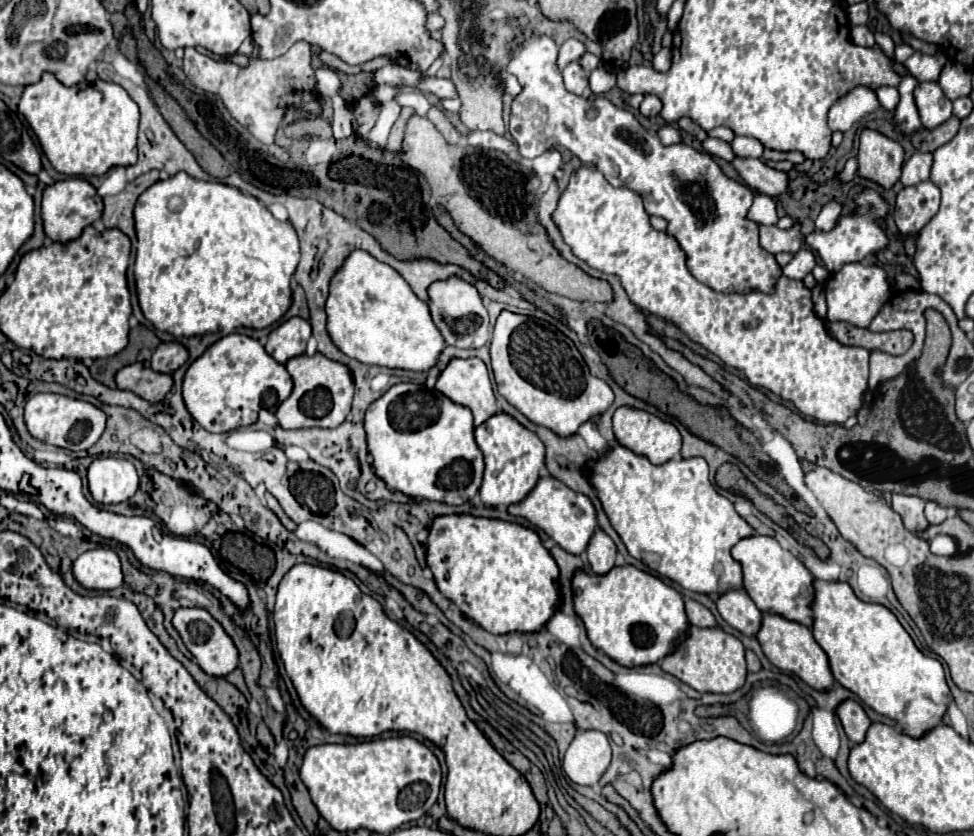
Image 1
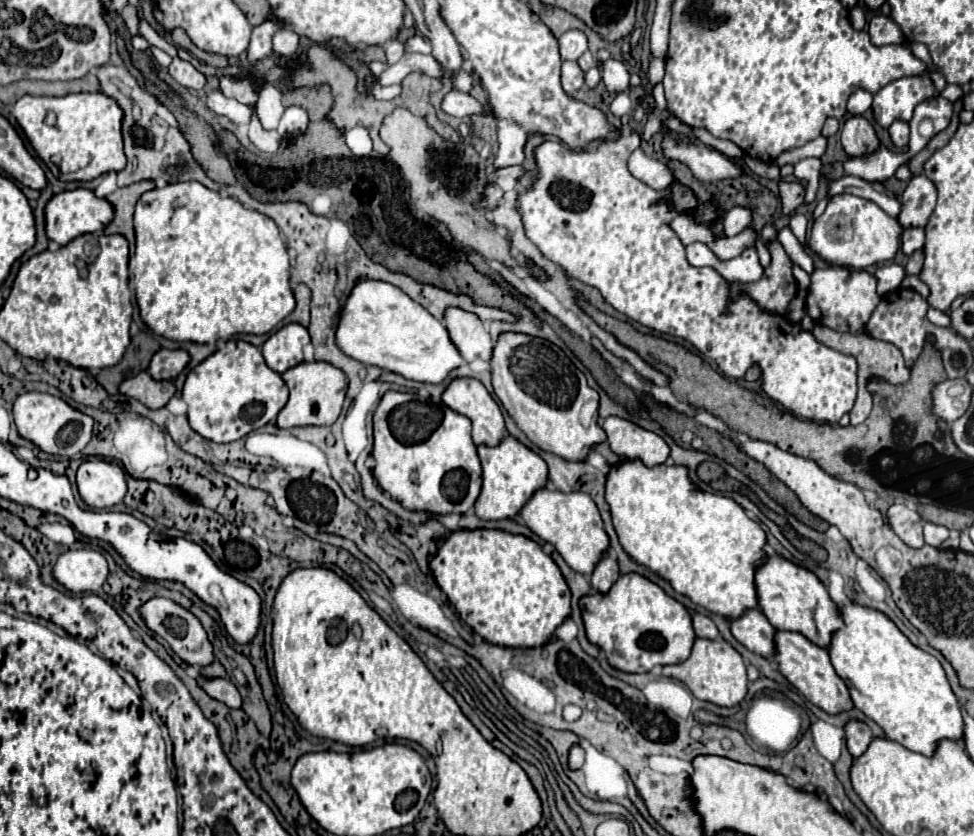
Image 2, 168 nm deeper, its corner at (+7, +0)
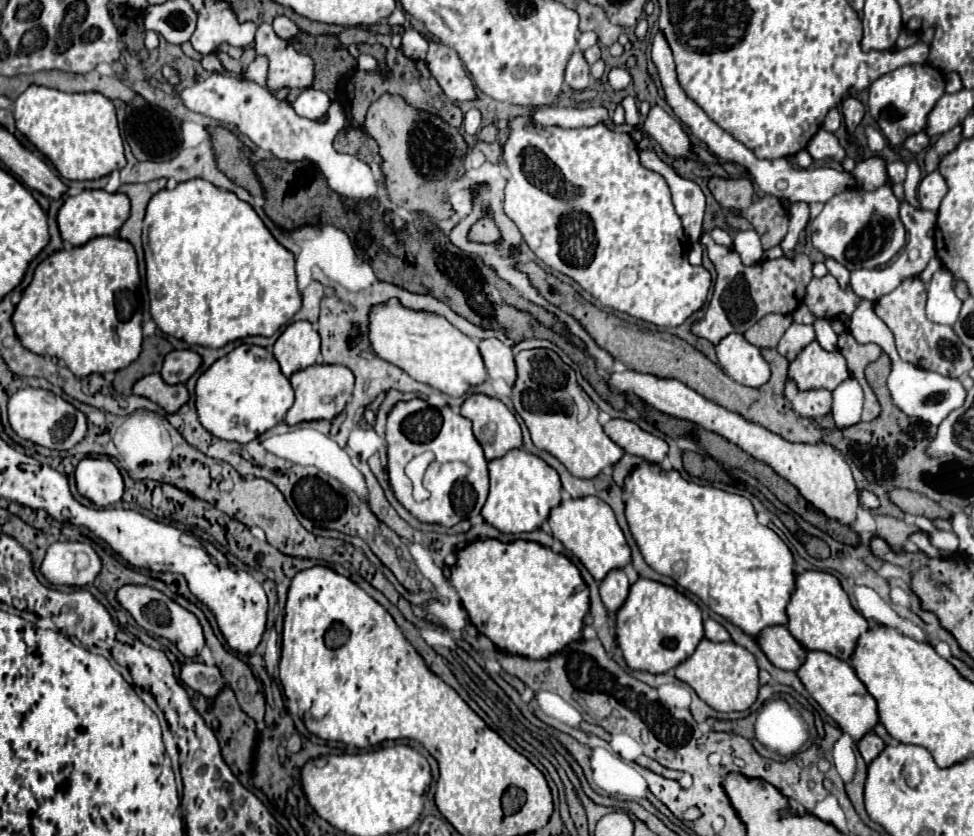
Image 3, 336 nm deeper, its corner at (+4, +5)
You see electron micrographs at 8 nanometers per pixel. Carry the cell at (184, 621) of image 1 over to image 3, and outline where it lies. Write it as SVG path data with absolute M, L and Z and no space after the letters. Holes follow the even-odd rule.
M130 584L130 586L122 586L116 596L118 596L118 602L134 616L134 620L146 632L170 640L172 644L176 644L176 648L186 658L196 658L202 652L202 648L206 646L204 632L202 632L202 626L200 626L198 618L192 612L188 612L186 608L182 608L180 604L176 604L174 600L170 600L160 590L154 590L154 588L148 588L148 586L134 586L134 584Z

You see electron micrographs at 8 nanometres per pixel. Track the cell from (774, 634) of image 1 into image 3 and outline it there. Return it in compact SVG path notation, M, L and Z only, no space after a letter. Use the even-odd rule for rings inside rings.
M808 650L808 658L800 670L796 670L804 688L810 696L822 706L822 710L834 718L844 732L848 732L854 740L860 740L866 732L870 732L878 722L878 710L874 698L868 694L864 684L858 680L848 662L820 650Z

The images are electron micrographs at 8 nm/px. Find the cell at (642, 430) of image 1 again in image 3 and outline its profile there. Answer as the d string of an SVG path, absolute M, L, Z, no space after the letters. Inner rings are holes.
M612 418L604 424L604 432L628 454L634 456L642 456L648 462L660 464L664 460L664 456L668 454L668 444L666 440L644 432L638 424L630 422L630 420L620 420L620 418Z

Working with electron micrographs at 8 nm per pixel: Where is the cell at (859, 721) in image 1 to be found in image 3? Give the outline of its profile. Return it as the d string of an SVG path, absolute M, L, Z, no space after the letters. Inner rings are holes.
M874 732L864 734L864 738L860 738L856 744L858 744L858 750L860 750L862 758L866 760L866 764L870 764L882 752L882 748L884 748L884 742Z

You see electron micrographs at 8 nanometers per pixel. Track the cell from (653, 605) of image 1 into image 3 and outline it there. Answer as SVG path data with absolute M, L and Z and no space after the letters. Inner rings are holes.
M638 578L630 584L628 598L614 616L614 632L616 644L630 670L660 674L672 670L694 654L698 642L704 638L702 612L678 590L648 578Z

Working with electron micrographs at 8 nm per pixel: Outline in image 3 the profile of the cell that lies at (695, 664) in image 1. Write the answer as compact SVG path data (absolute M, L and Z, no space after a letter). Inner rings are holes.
M704 638L704 640L698 644L696 652L694 652L688 660L684 660L682 664L678 664L678 666L674 668L674 676L676 676L678 680L690 684L690 686L696 690L696 694L698 694L708 706L712 706L712 708L718 710L718 712L746 710L746 708L752 706L752 702L754 702L756 696L758 696L758 666L756 666L756 660L754 660L754 656L752 656L746 648L742 648L742 646L734 644L734 642L708 642L708 640Z

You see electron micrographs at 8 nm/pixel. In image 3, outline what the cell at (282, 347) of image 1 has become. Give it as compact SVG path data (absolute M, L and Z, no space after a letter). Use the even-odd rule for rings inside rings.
M292 322L274 342L274 358L282 372L290 378L296 370L316 364L320 354L320 336L316 328L306 322Z

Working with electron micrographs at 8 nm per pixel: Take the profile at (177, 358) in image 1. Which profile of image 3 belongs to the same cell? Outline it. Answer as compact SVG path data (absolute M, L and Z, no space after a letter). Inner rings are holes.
M172 350L166 354L160 376L168 384L186 382L202 364L202 358L194 350Z

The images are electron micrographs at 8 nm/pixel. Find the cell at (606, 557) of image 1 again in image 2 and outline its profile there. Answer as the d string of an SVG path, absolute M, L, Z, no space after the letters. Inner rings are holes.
M603 555L603 559L599 561L599 565L595 567L593 575L591 575L591 585L597 593L607 593L613 583L619 579L619 565L615 559L611 559L609 555Z

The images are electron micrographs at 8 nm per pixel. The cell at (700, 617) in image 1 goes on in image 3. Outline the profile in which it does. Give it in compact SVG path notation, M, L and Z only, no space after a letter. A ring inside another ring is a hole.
M712 618L704 620L704 632L706 632L706 638L712 642L728 642L730 640L730 634L724 630L724 626L720 626Z

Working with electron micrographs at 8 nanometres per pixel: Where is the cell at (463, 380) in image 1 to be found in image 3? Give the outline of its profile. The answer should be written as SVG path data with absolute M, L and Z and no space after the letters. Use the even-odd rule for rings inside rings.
M472 394L464 400L460 414L472 420L474 436L488 460L500 458L508 450L522 446L520 424L500 400L486 394Z

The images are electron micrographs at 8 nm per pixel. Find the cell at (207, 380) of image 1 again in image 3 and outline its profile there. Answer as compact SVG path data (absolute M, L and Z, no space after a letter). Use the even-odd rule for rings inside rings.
M240 344L236 346L230 354L218 358L196 382L196 412L200 418L200 424L214 434L216 438L222 440L232 440L232 442L250 442L264 434L268 428L276 426L278 422L284 420L284 414L294 402L294 390L290 380L282 374L276 358L262 346L254 344Z

